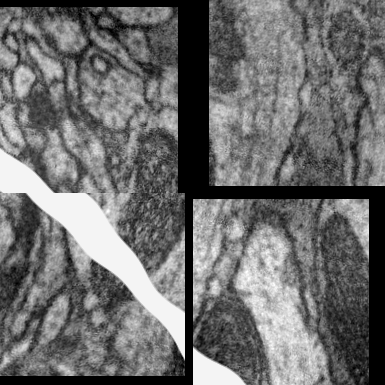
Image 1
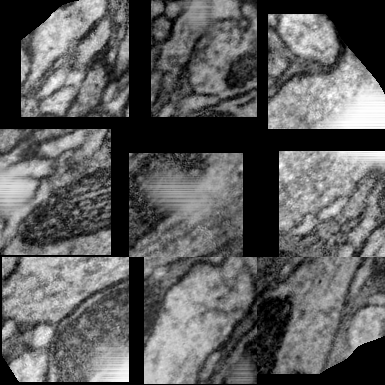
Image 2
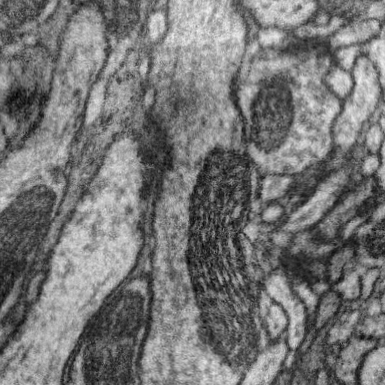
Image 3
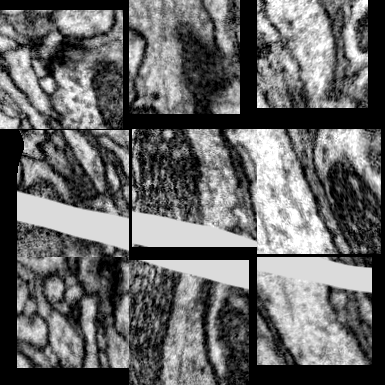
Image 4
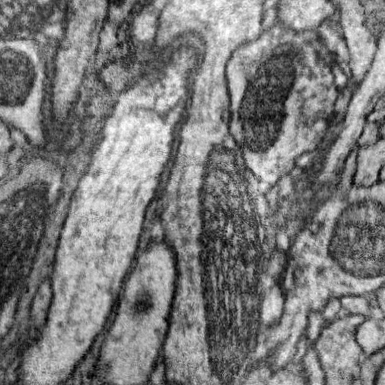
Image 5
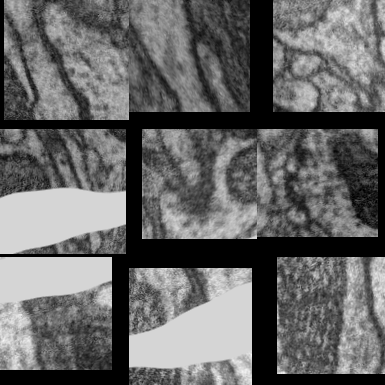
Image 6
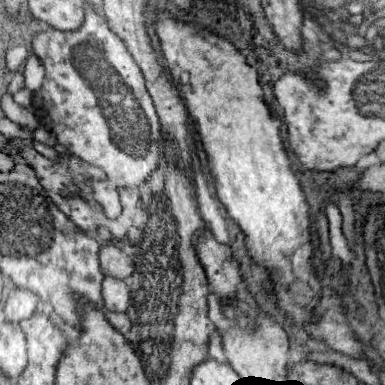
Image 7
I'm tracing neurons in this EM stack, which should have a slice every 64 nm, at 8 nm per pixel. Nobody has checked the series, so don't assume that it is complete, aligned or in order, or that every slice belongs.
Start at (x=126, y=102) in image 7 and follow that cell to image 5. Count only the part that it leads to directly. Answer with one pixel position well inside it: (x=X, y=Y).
(x=281, y=96)

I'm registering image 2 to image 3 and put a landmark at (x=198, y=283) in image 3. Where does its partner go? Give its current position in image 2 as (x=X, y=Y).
(x=96, y=225)

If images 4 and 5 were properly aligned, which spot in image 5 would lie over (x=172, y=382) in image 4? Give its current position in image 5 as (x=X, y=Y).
(x=197, y=359)

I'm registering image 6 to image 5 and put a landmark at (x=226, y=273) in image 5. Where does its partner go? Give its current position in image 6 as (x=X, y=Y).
(x=320, y=290)

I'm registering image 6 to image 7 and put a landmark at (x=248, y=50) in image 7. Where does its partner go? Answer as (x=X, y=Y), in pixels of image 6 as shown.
(x=122, y=29)

